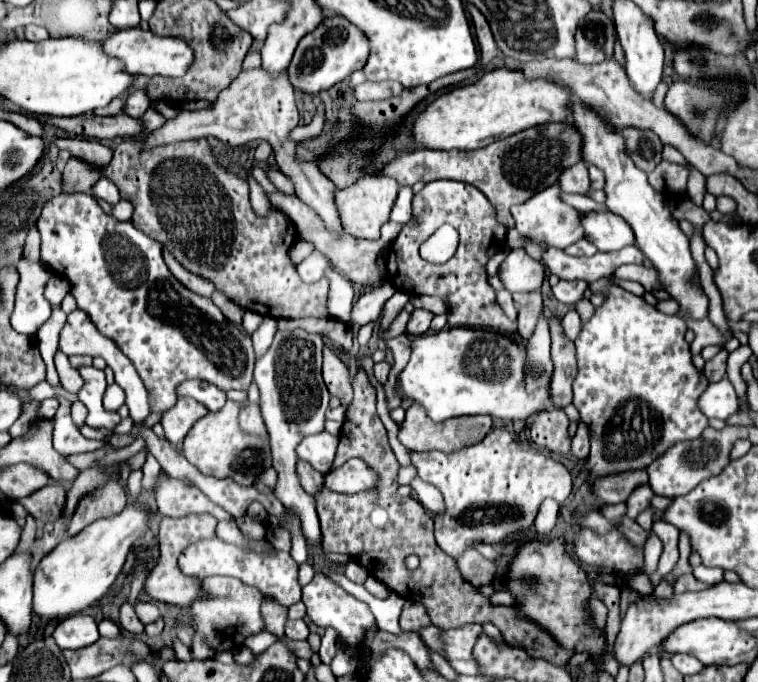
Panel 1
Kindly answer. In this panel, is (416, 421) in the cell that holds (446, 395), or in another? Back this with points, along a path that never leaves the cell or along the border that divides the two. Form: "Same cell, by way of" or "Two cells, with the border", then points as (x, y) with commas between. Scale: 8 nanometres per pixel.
Two cells, with the border (414, 403), (419, 404), (425, 410), (425, 415), (428, 415), (428, 418), (432, 419), (433, 423), (444, 423), (444, 420), (456, 419), (466, 415)

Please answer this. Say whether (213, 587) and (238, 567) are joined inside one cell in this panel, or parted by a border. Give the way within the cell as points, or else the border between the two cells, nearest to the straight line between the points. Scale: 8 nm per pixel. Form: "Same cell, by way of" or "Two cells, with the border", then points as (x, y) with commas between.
Two cells, with the border (201, 583), (212, 576), (234, 577), (249, 587), (256, 587), (265, 597)

